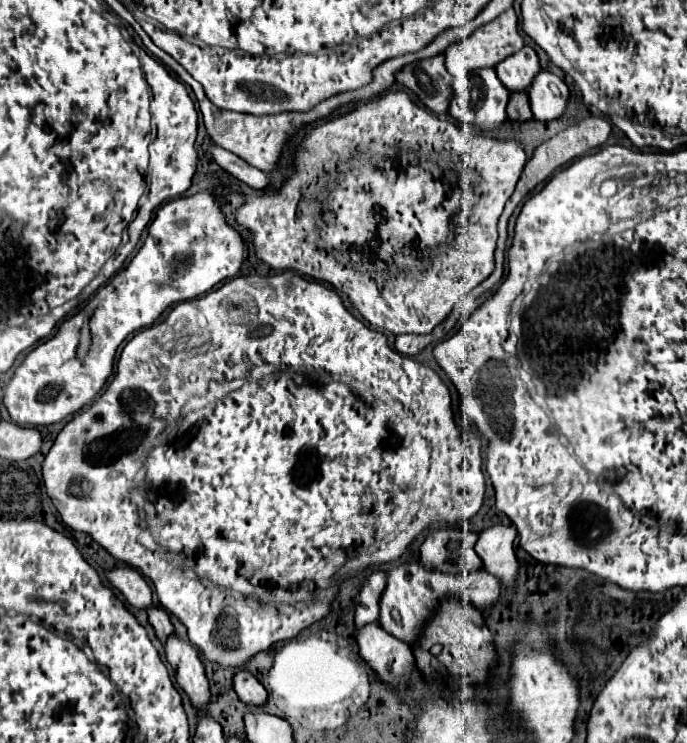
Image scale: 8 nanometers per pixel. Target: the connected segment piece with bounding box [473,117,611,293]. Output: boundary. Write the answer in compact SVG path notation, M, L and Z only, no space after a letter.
M585 117L585 119L581 119L579 123L569 125L567 129L559 131L557 135L553 135L551 139L547 139L545 143L541 143L541 145L533 151L533 157L527 161L527 165L525 165L525 169L523 169L523 175L521 175L521 179L519 179L519 183L517 183L517 187L515 187L515 193L513 193L511 199L507 201L505 211L503 211L503 215L501 215L501 219L499 219L499 243L497 243L497 251L495 251L495 271L493 271L477 289L473 289L473 291L487 293L487 291L491 291L491 289L499 283L499 279L503 277L503 261L505 261L505 249L507 249L507 221L509 221L511 213L515 211L515 207L525 199L525 195L527 195L529 191L533 191L535 185L543 183L543 181L545 181L555 169L559 169L561 165L565 165L565 163L573 161L575 157L581 157L581 155L589 153L591 149L603 145L603 143L607 141L609 133L611 133L609 121L605 121L603 117Z

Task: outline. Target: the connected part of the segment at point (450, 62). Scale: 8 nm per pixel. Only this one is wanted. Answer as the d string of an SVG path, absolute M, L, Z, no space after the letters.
M507 9L495 21L491 21L491 23L479 27L475 33L471 33L471 37L467 37L463 41L455 41L453 45L447 47L447 51L445 51L447 71L457 77L457 73L467 73L467 71L475 71L481 67L495 67L499 61L513 55L521 47L523 47L523 37L517 31L517 15L513 9Z

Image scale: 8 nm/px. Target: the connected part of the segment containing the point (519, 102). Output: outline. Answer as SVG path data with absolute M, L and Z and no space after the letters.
M525 91L509 95L507 115L509 115L509 119L519 119L519 121L525 121L525 119L533 117L531 115L531 107L529 107L529 99L527 99Z

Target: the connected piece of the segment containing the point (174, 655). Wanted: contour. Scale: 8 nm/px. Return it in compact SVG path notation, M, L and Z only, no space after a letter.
M173 633L165 641L165 655L171 667L175 667L179 687L189 695L195 707L203 707L209 701L211 693L203 671L203 663L199 659L199 651L191 643L183 641L179 635Z

